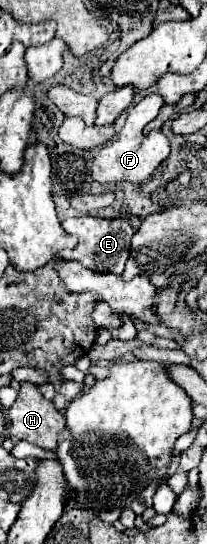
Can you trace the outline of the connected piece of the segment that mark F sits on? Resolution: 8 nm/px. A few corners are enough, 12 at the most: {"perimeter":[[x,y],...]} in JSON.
{"perimeter":[[161,95],[129,111],[121,135],[103,145],[93,181],[141,183],[169,157],[169,141],[143,135]]}

